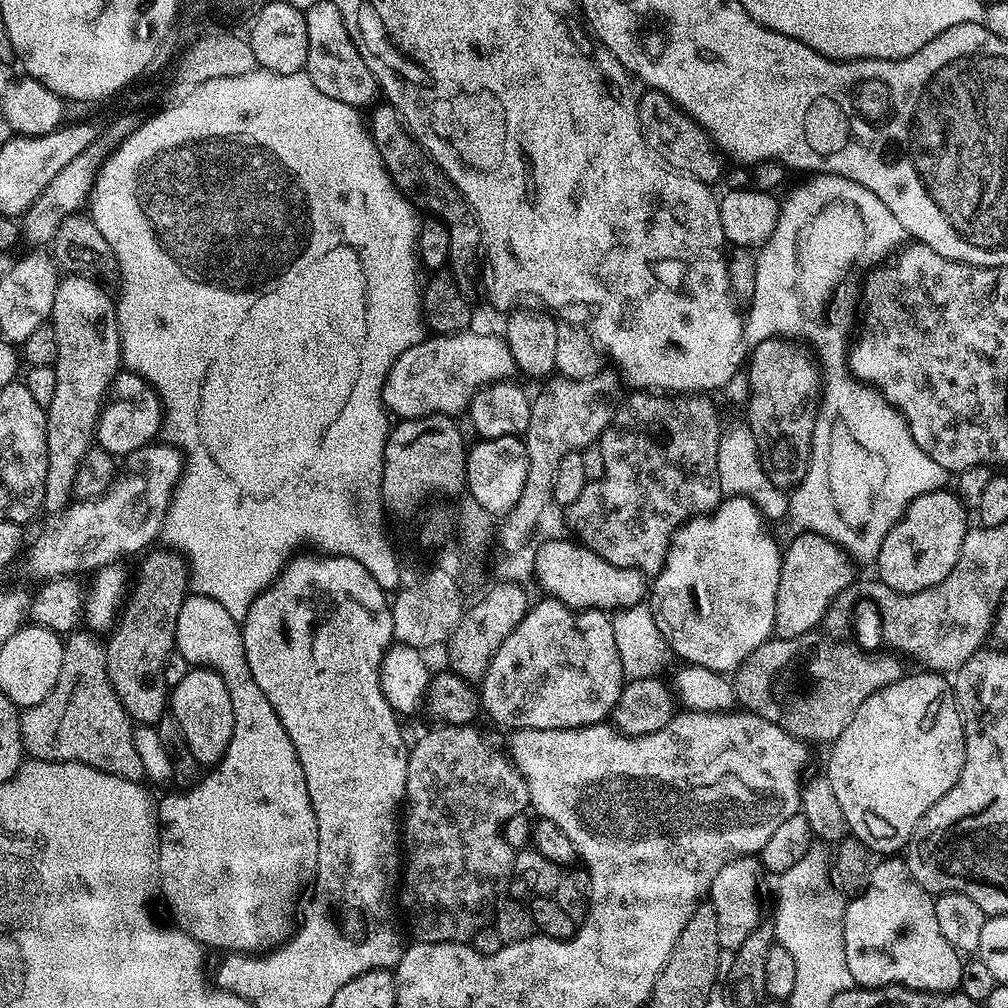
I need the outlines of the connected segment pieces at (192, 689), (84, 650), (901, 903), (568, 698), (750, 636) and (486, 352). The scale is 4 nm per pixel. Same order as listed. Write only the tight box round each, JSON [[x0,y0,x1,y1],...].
[[170,667,234,766],[20,631,145,781],[844,858,962,992],[478,599,626,730],[650,496,782,674],[384,332,518,420]]

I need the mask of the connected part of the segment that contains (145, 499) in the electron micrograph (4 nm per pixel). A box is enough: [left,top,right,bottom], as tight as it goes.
[28,442,182,582]

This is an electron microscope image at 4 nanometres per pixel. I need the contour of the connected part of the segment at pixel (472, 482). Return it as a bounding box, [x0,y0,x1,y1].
[464,436,528,518]

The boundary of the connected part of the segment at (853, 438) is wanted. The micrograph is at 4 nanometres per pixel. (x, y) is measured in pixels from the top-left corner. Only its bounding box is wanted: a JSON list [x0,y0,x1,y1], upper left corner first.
[743,174,950,565]

